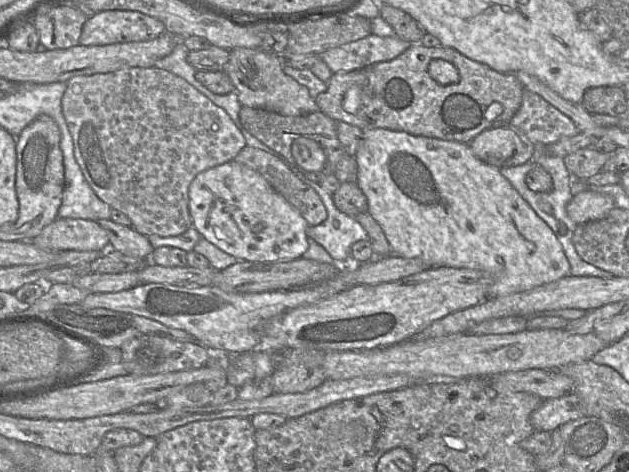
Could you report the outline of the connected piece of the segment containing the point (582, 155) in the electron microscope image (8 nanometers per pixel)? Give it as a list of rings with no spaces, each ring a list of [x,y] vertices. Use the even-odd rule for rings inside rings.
[[[587,147],[563,158],[565,167],[574,178],[587,179],[602,171],[602,167],[612,154],[599,152]]]

